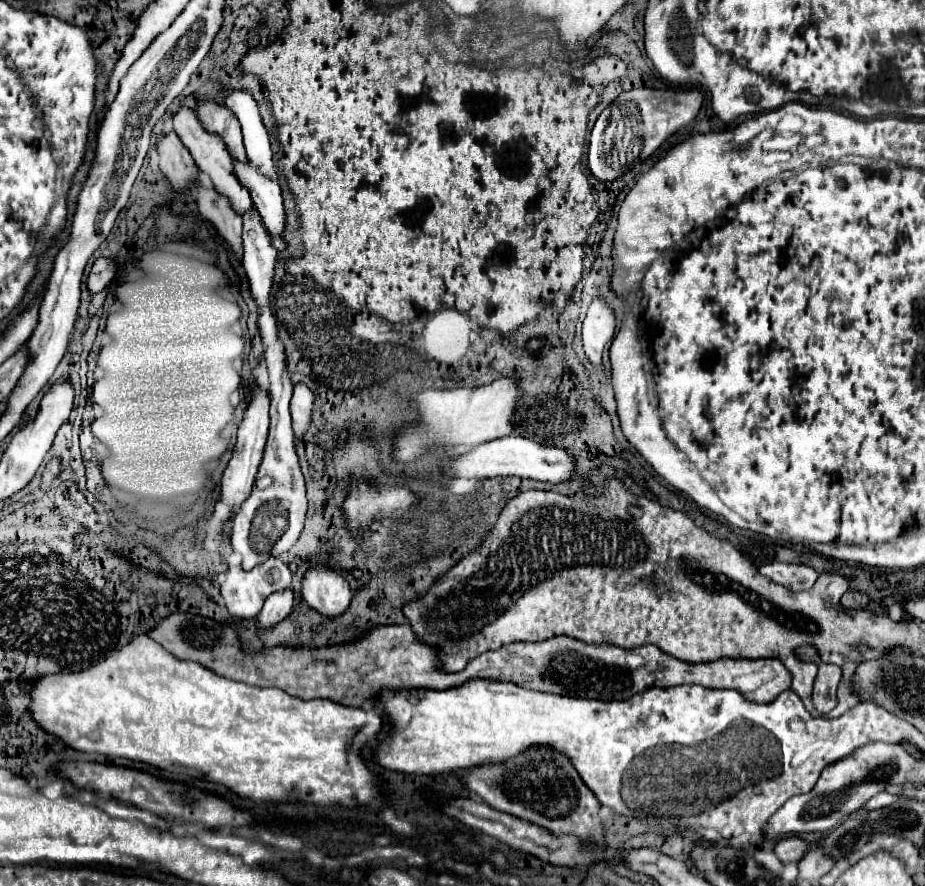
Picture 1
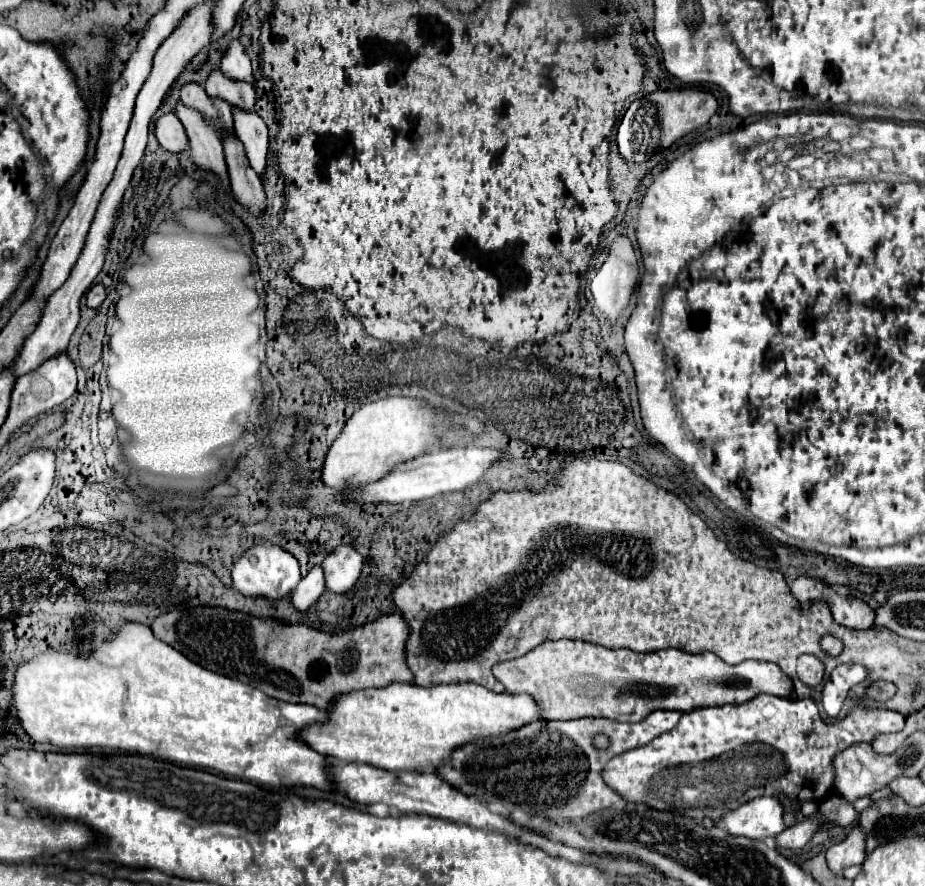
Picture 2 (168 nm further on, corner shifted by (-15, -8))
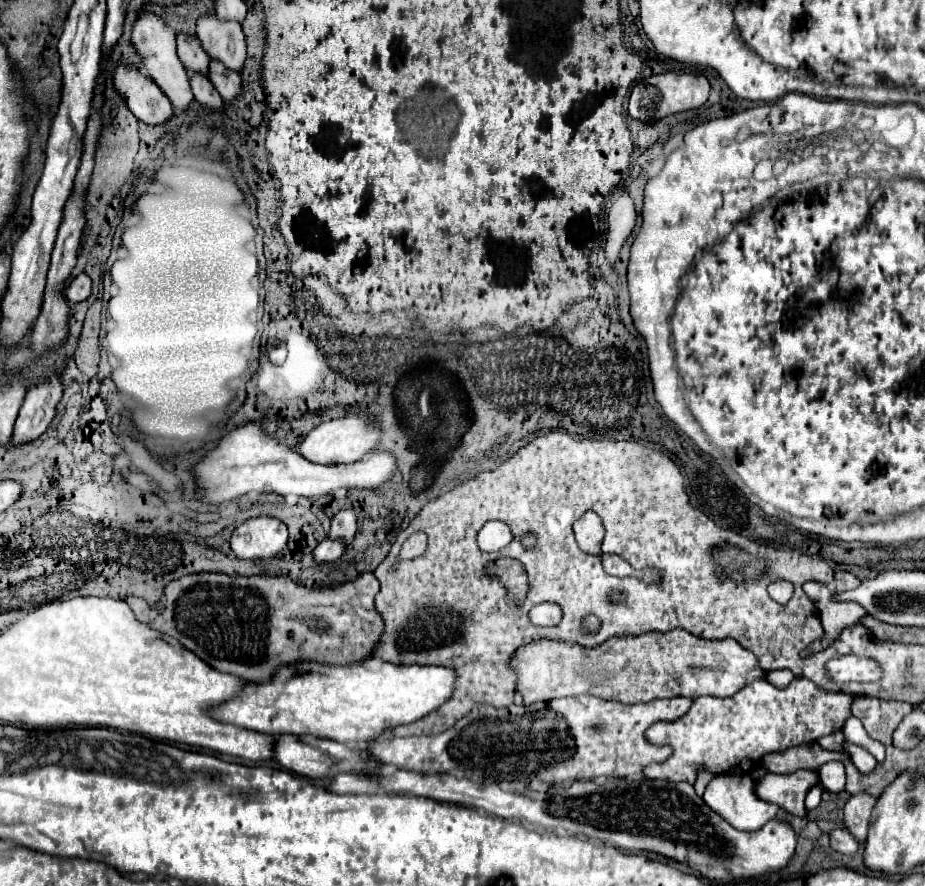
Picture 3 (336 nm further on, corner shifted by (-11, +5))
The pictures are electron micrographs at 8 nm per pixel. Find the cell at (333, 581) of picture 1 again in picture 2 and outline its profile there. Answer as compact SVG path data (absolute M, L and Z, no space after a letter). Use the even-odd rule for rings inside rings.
M348 545L336 547L322 563L326 591L330 593L348 593L360 579L364 557Z

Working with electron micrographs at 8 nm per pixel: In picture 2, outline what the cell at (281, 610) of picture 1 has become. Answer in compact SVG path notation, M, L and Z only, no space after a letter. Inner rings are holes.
M314 567L312 571L308 571L308 575L300 581L296 591L292 593L292 605L296 611L304 613L318 601L322 593L324 593L324 573L320 573L320 567Z

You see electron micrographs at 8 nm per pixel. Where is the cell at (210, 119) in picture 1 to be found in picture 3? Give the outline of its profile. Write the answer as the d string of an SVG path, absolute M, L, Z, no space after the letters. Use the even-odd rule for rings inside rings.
M216 12L204 14L196 22L196 36L200 36L204 50L210 56L224 60L228 68L240 70L246 60L246 42L240 22L222 22Z

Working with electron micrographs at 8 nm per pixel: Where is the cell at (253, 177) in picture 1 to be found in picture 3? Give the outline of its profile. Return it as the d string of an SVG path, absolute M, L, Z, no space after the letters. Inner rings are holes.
M210 58L210 64L208 64L208 78L212 80L212 84L216 86L216 90L220 92L220 96L224 100L232 100L240 94L240 74L236 70L230 70L226 68L220 60L216 58Z

